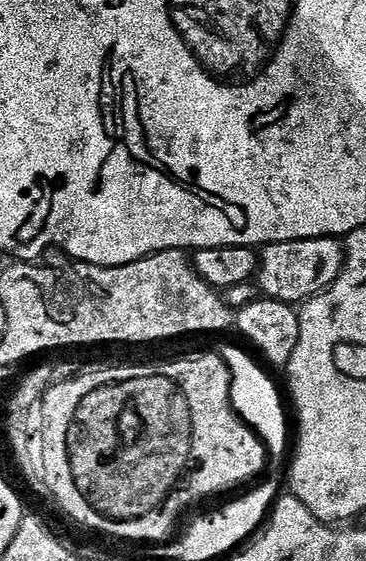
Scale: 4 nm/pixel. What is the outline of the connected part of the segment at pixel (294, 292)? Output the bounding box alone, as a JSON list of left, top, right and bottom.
[257,237,345,305]

